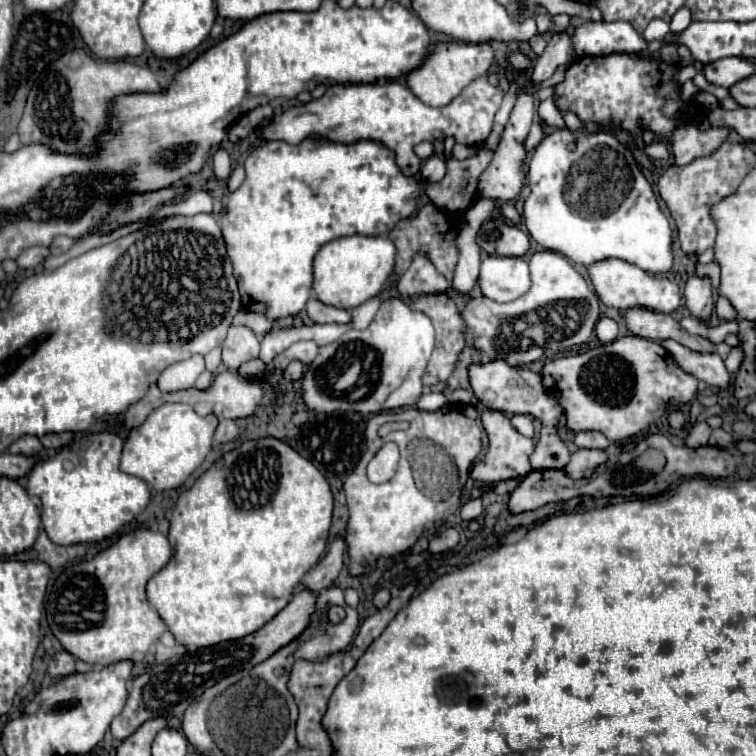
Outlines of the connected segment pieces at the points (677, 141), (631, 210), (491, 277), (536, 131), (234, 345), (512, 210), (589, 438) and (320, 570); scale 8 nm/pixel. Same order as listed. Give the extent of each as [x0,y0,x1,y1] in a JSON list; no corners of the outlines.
[[671,124,731,166],[523,130,673,274],[479,256,531,302],[525,122,543,152],[223,326,259,370],[501,204,521,226],[575,432,609,450],[303,538,347,592]]

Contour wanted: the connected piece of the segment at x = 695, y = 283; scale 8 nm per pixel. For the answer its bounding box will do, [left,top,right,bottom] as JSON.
[685,276,715,324]

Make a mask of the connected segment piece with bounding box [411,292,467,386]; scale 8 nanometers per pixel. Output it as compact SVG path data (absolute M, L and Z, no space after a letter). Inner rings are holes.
M443 292L443 294L433 294L433 296L419 296L411 302L411 308L413 310L423 310L423 314L427 314L431 318L431 322L435 326L435 332L437 332L437 344L435 344L433 356L427 364L427 370L423 374L423 384L433 386L437 382L445 382L449 378L449 374L453 372L453 368L455 368L459 352L465 348L465 336L467 336L467 330L463 326L457 304L447 292Z

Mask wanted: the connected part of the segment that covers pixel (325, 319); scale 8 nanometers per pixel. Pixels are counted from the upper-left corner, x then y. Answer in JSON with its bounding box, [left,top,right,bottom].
[307,298,351,324]

